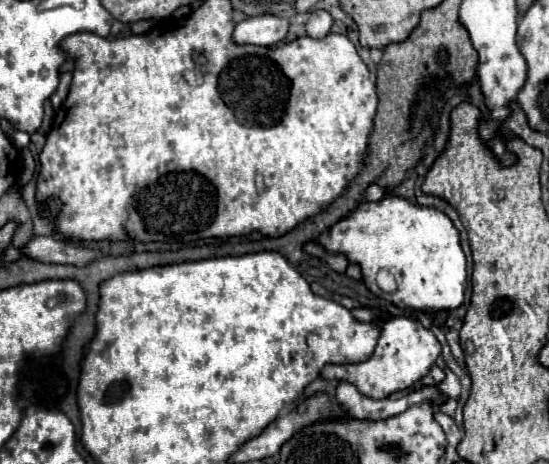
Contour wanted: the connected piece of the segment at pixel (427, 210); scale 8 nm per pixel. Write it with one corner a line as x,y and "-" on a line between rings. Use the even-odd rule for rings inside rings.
386,193
376,203
372,203
372,201
360,203
352,213
342,217
328,231
320,233
316,237
316,243
330,253
344,253
350,263
360,265
366,287
372,293
376,293
378,297
384,297
398,307
402,307
402,303
404,303
406,307
418,309
418,311
438,311
438,309
456,309
464,301
466,257
460,247
460,233
454,227
454,223
450,221
450,217
436,207
414,205
404,197
-
378,269
388,269
392,273
392,277
396,279
396,285
398,285
398,289
394,293
382,293
378,289
376,281
374,281

